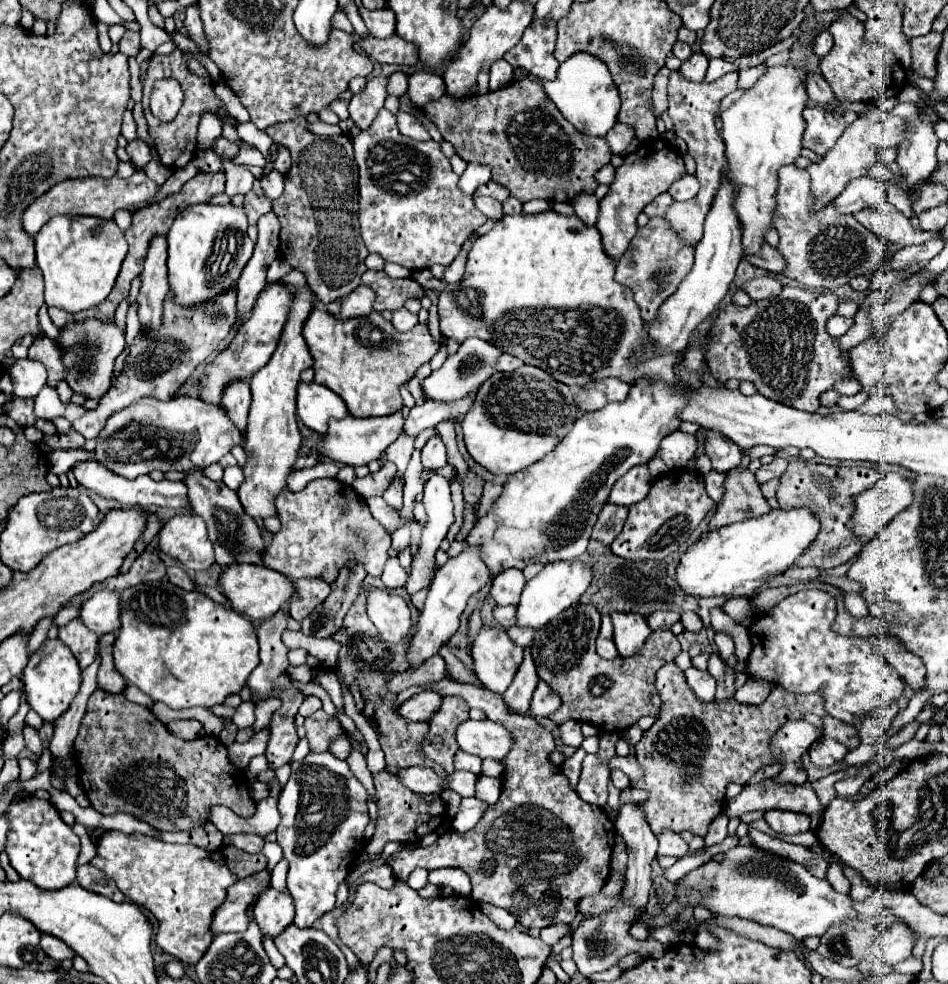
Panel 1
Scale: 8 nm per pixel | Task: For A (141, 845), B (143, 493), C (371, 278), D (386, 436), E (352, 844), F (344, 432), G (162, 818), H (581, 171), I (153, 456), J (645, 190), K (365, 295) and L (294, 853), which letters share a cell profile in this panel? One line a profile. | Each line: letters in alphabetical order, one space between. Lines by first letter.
A
B
C
D F
E L
G
H
I
J
K

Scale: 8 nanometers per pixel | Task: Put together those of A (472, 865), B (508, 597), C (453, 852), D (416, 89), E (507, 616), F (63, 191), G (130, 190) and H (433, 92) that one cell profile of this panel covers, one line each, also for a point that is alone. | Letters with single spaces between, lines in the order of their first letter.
A C
B
D H
E
F G

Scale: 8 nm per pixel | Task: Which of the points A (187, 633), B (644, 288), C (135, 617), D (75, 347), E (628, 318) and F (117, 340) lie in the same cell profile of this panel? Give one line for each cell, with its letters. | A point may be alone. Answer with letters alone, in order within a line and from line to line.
A C
B
D F
E

